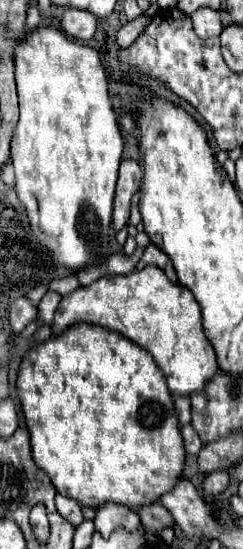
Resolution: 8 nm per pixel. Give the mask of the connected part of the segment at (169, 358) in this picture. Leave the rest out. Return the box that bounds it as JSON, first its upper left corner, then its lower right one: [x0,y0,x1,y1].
[51,266,219,396]

